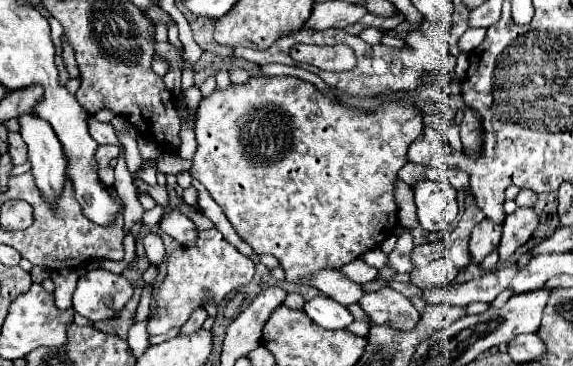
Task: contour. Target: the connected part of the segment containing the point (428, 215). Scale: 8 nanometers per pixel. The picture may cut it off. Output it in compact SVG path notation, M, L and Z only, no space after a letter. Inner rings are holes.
M421 180L413 184L419 226L427 232L449 228L457 216L457 192L449 182Z

